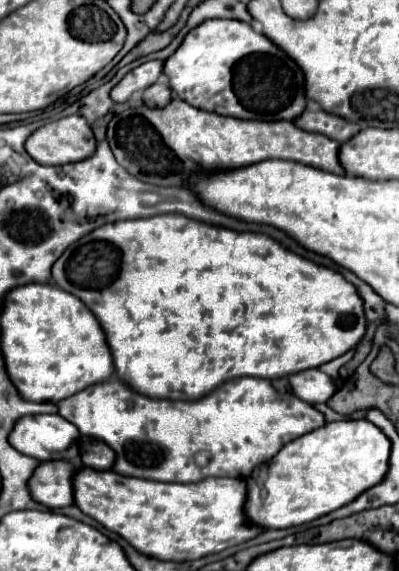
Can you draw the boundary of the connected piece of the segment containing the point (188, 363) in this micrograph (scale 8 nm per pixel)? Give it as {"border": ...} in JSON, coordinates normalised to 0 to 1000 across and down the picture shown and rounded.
{"border":[[[449,373],[388,377],[373,384],[263,391],[168,433],[158,440],[158,447],[133,461],[128,485],[143,503],[198,520],[233,545],[233,552],[243,552],[253,573],[263,576],[268,601],[283,618],[288,653],[298,657],[298,664],[308,664],[318,671],[318,678],[338,681],[338,688],[373,692],[378,699],[494,702],[494,699],[524,692],[529,685],[539,685],[554,671],[579,667],[579,664],[599,664],[599,660],[699,664],[699,660],[719,660],[729,653],[799,643],[799,639],[860,622],[880,608],[890,608],[905,597],[905,590],[915,587],[915,573],[920,573],[920,559],[915,559],[910,538],[905,538],[910,527],[890,513],[890,503],[880,503],[880,496],[870,496],[835,471],[820,471],[820,468],[789,464],[769,454],[754,454],[749,447],[709,436],[699,426],[689,426],[684,419],[674,419],[654,408],[589,408],[579,401],[489,387],[489,384],[474,384]]]}

